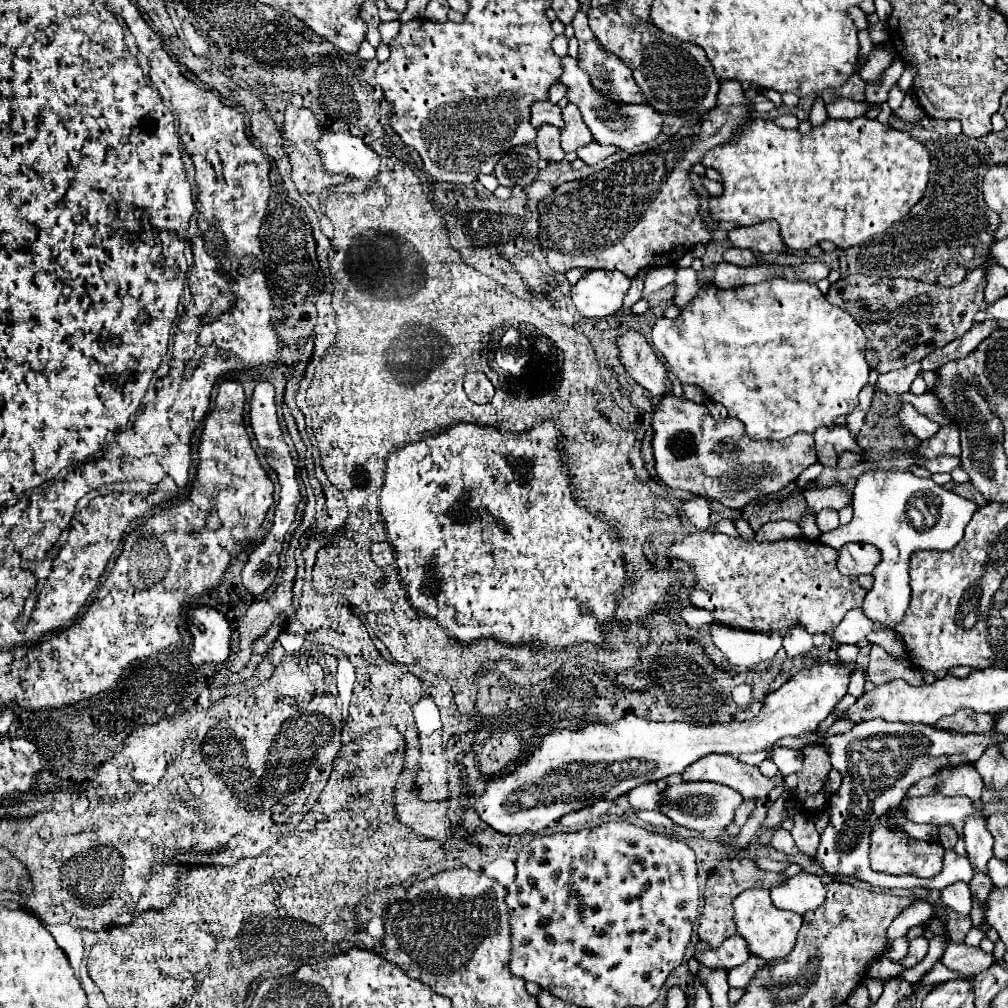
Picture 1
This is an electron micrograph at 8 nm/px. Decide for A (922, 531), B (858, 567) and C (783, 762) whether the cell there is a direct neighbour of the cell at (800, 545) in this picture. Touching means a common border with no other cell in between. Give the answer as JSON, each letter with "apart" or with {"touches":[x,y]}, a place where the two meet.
{"A":{"touches":[827,544]},"B":{"touches":[840,571]},"C":"apart"}

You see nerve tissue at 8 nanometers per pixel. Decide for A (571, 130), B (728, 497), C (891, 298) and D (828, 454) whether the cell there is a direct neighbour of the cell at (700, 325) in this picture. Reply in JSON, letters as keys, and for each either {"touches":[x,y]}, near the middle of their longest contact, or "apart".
{"A":"apart","B":{"touches":[765,438]},"C":{"touches":[857,323]},"D":{"touches":[821,426]}}

